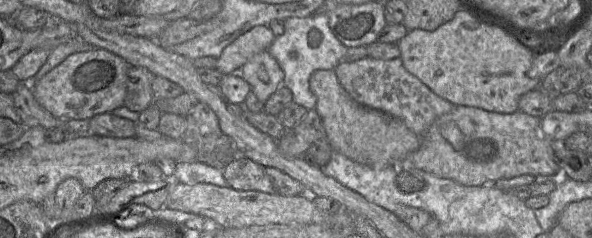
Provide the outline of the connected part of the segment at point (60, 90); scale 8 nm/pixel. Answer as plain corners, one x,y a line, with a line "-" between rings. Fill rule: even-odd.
101,48
69,55
32,85
36,101
55,118
89,120
124,105
130,64

